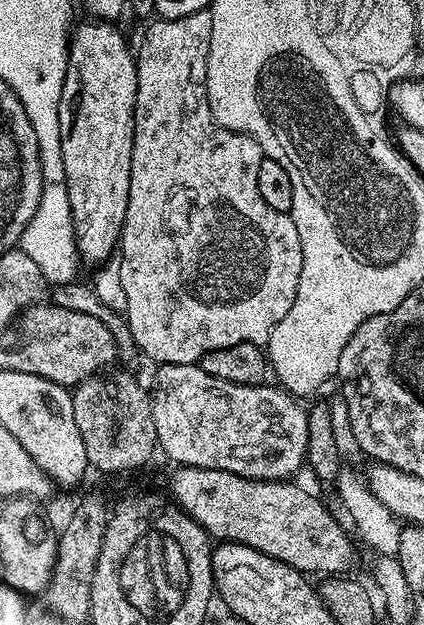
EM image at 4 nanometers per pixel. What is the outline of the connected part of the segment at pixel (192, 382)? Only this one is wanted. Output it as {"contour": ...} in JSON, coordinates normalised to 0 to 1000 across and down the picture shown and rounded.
{"contour":[[[474,582],[455,584],[373,584],[363,610],[375,616],[373,624],[361,624],[358,640],[363,645],[363,675],[368,677],[368,696],[373,698],[373,718],[392,723],[406,736],[420,738],[422,746],[450,744],[474,750],[517,750],[554,757],[568,763],[583,763],[597,770],[670,770],[691,765],[703,749],[715,749],[722,717],[726,715],[726,670],[724,656],[705,637],[682,630],[672,622],[646,613],[613,616],[559,616],[557,613],[528,613],[528,606],[509,606],[479,594]]]}

